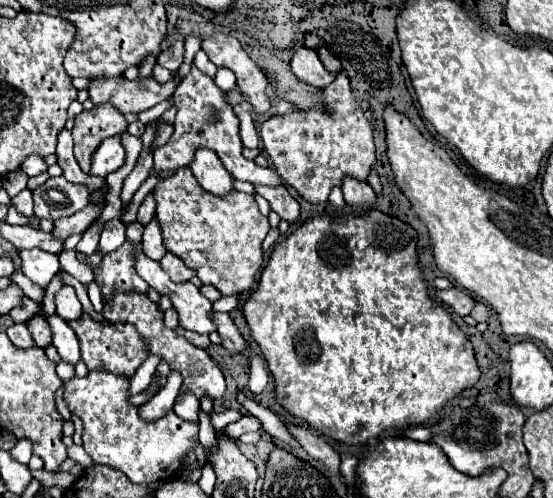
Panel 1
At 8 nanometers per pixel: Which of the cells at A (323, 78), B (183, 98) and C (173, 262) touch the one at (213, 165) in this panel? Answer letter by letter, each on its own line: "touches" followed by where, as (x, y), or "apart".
A: apart
B: touches (216, 156)
C: apart

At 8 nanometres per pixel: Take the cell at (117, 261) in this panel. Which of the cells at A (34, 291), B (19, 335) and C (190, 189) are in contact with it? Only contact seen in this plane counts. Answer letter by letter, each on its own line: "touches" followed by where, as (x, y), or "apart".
A: apart
B: apart
C: apart

